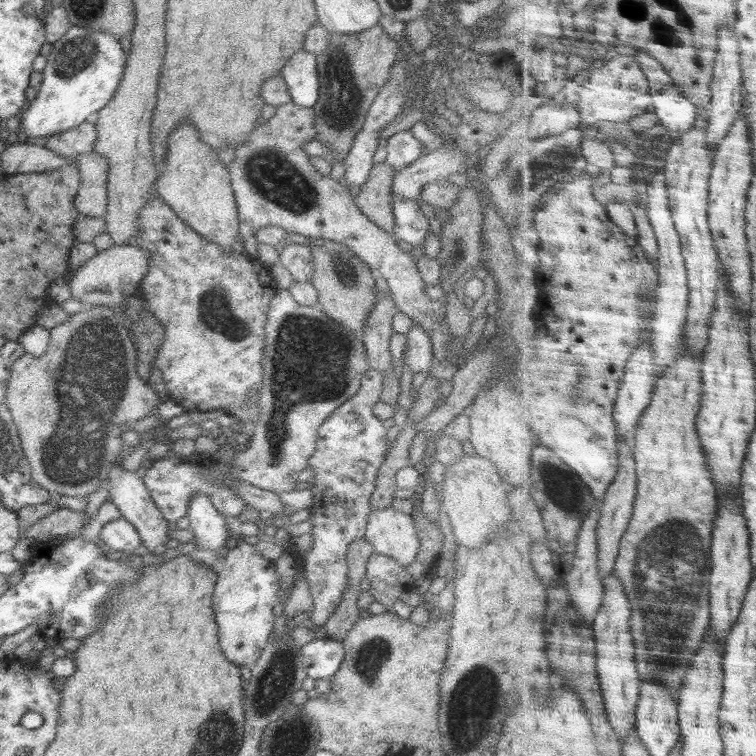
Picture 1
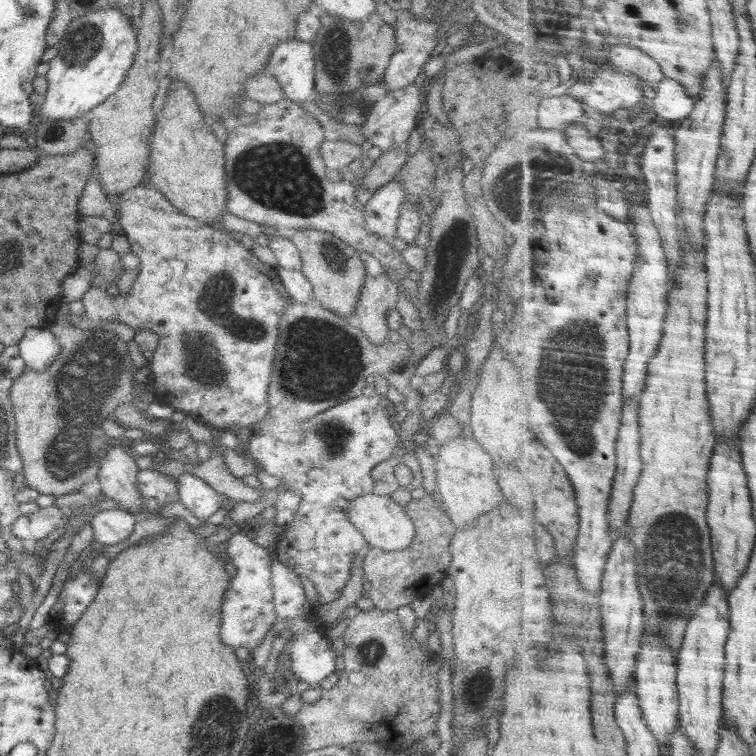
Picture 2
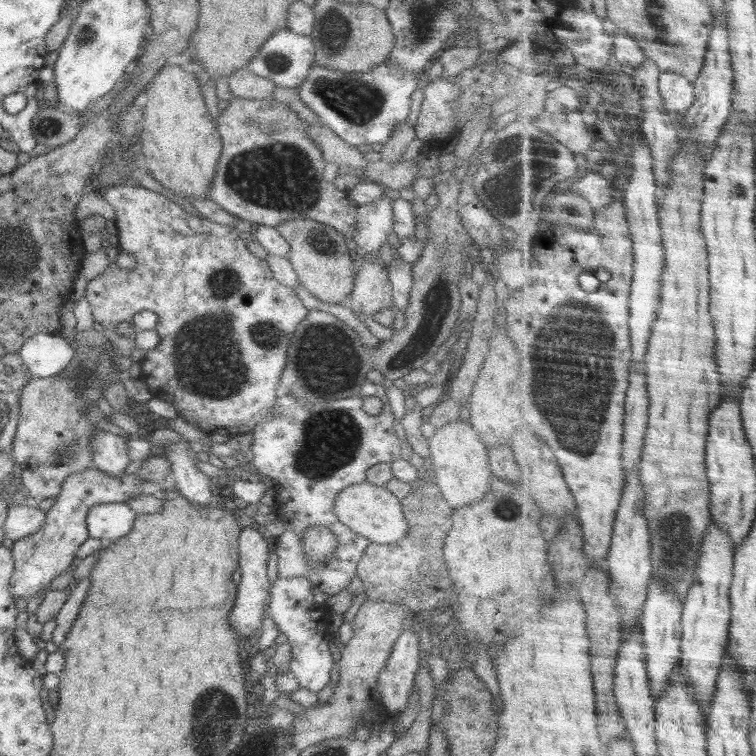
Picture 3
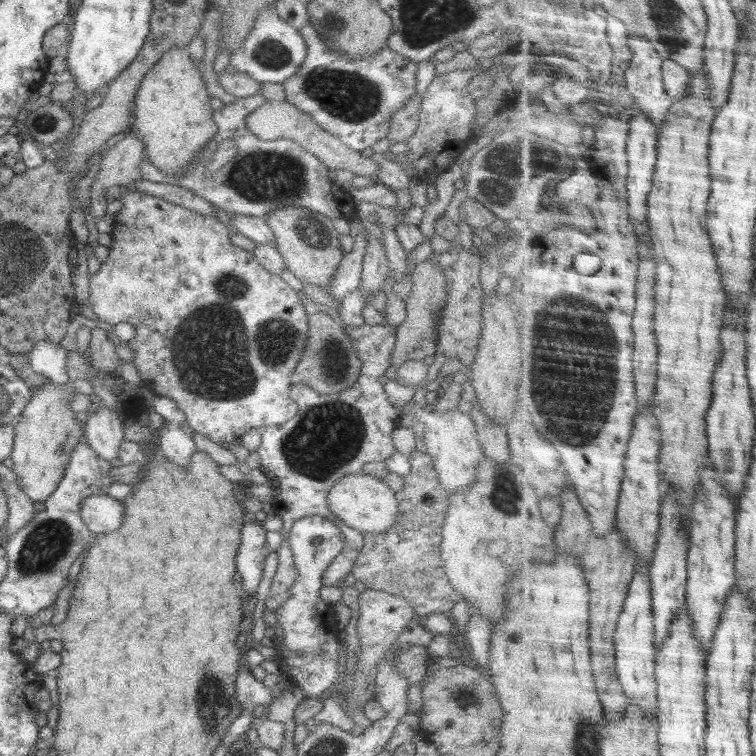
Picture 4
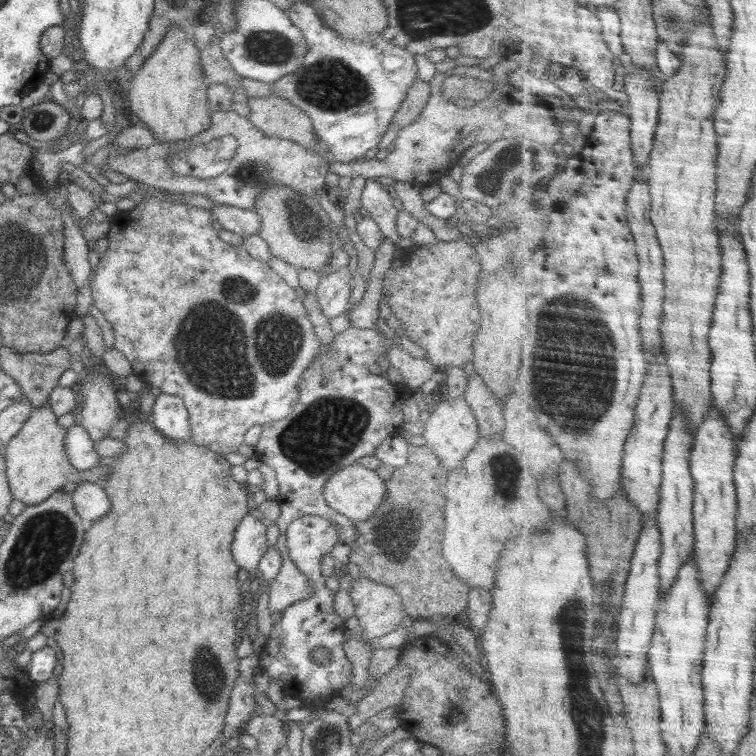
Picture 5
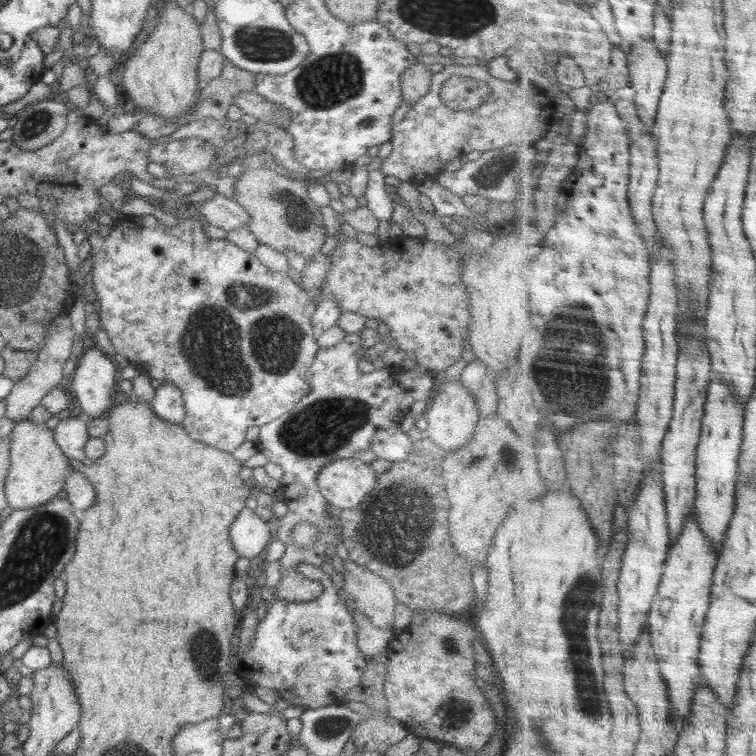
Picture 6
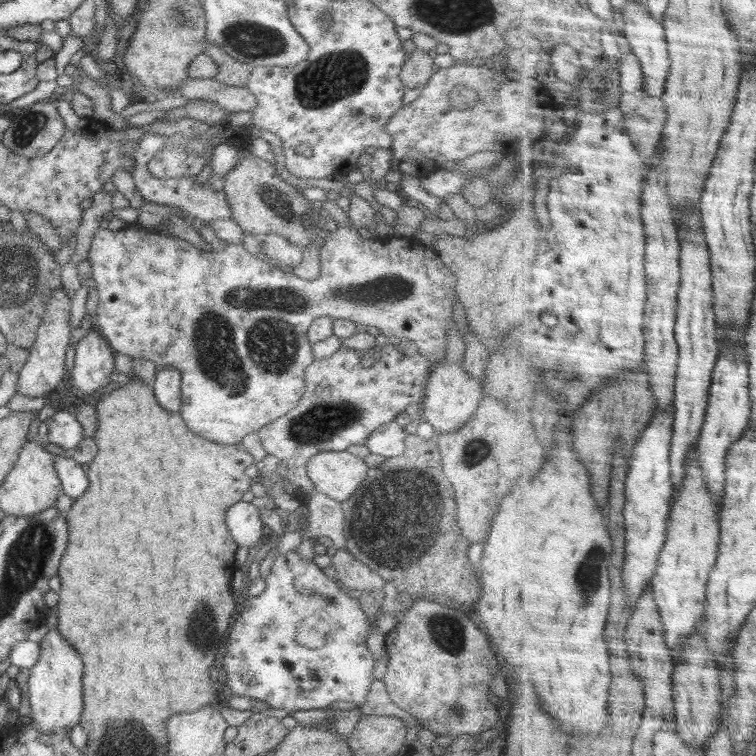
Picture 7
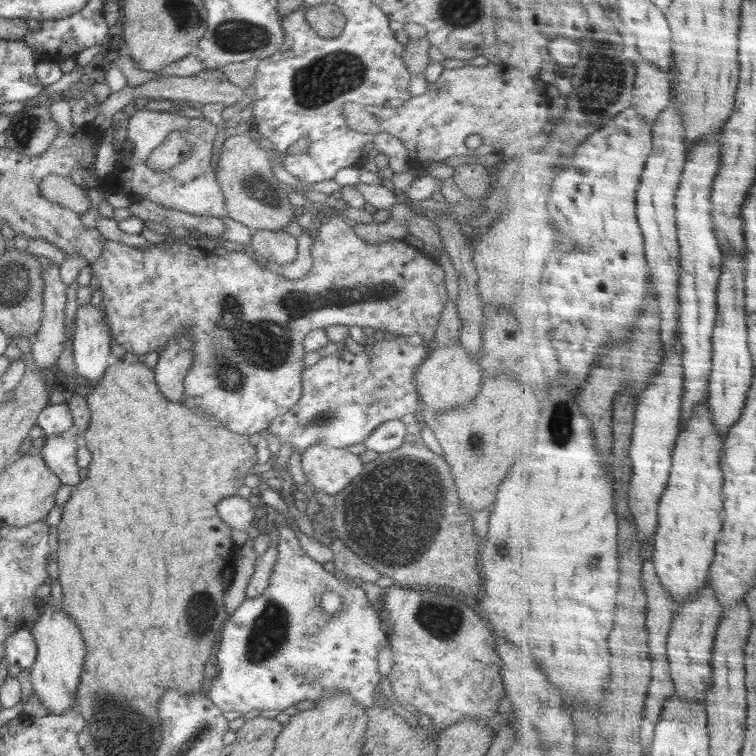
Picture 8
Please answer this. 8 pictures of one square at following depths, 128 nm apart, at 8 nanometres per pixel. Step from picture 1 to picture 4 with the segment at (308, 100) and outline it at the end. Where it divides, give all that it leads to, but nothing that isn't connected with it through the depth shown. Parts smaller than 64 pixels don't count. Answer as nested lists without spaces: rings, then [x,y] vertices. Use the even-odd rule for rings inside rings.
[[[258,10],[256,22],[252,32],[246,36],[246,40],[236,48],[230,56],[230,64],[242,71],[250,78],[267,86],[282,83],[299,69],[307,55],[307,46],[304,37],[280,16],[272,10]]]

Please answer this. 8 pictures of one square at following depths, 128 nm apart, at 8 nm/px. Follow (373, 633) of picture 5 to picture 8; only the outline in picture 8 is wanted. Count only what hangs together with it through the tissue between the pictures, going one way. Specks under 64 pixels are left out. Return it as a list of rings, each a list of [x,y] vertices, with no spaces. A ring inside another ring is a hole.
[[[332,534],[330,548],[334,554],[334,564],[338,571],[347,575],[347,579],[354,581],[356,578],[362,580],[363,584],[376,582],[381,578],[378,570],[374,570],[370,564],[354,554],[342,540]]]

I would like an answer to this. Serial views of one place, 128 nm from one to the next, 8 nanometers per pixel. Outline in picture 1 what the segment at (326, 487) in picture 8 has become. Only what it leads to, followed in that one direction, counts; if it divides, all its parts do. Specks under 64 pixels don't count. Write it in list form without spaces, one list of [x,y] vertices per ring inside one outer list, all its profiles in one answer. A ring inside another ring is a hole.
[[[392,505],[382,510],[371,510],[366,520],[365,538],[376,553],[394,558],[404,568],[416,560],[420,548],[412,516]]]

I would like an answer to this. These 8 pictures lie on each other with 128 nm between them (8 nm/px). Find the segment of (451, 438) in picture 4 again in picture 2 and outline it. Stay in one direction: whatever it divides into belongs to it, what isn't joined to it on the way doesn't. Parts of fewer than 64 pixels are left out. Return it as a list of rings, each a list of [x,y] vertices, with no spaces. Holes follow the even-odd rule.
[[[465,432],[464,438],[450,440],[447,444],[440,447],[436,460],[436,474],[438,474],[438,486],[437,486],[437,498],[446,506],[446,513],[450,516],[452,524],[456,524],[456,530],[468,530],[470,524],[482,516],[484,512],[492,512],[496,508],[500,508],[504,504],[504,496],[500,492],[500,486],[496,482],[496,476],[494,476],[494,464],[492,464],[492,458],[488,452],[484,452],[472,438],[466,438]]]

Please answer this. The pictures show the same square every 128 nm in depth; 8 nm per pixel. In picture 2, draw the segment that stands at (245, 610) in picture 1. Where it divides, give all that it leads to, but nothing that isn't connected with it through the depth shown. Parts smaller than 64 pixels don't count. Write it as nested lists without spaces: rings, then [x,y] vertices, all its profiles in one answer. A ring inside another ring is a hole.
[[[234,533],[227,540],[226,552],[229,562],[236,566],[236,574],[231,577],[228,589],[224,593],[224,602],[222,602],[222,612],[220,612],[220,638],[222,644],[228,648],[246,648],[252,655],[253,650],[264,640],[264,636],[271,629],[273,623],[278,621],[274,610],[272,580],[271,580],[271,559],[265,547],[254,542],[247,533]]]

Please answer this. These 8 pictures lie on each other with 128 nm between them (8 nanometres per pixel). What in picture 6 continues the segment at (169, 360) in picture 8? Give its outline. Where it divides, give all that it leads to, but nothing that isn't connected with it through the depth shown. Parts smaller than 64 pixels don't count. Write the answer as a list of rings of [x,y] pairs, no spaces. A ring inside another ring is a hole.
[[[162,382],[159,388],[156,388],[155,395],[149,406],[168,424],[181,425],[186,416],[184,399],[179,388],[176,388],[172,382]]]

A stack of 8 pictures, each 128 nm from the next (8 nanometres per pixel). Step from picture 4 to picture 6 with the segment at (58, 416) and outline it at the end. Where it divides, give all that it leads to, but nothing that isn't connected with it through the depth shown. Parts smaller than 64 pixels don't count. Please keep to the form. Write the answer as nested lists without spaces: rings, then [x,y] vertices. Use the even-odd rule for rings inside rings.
[[[24,420],[14,425],[9,436],[10,442],[10,468],[5,478],[5,495],[14,511],[34,508],[57,500],[57,494],[64,489],[66,476],[74,470],[68,457],[56,444],[53,431],[45,423],[34,424]]]

